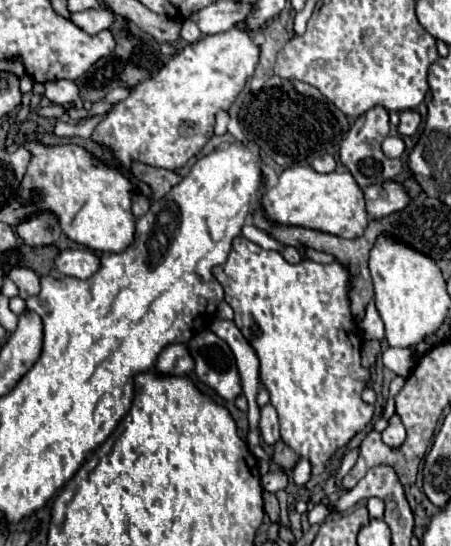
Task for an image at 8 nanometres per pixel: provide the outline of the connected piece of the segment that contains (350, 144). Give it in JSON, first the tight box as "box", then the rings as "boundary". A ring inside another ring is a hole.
{"box":[340,106,404,188],"boundary":[[[374,106],[374,108],[370,108],[366,114],[362,114],[352,124],[352,128],[348,130],[346,138],[340,144],[340,158],[342,158],[344,166],[352,172],[352,176],[356,178],[356,182],[358,182],[360,188],[372,186],[372,184],[382,184],[386,180],[392,180],[398,174],[402,174],[402,170],[404,170],[400,160],[390,160],[380,150],[382,140],[388,136],[388,126],[390,126],[388,110],[382,108],[382,106]]]}

